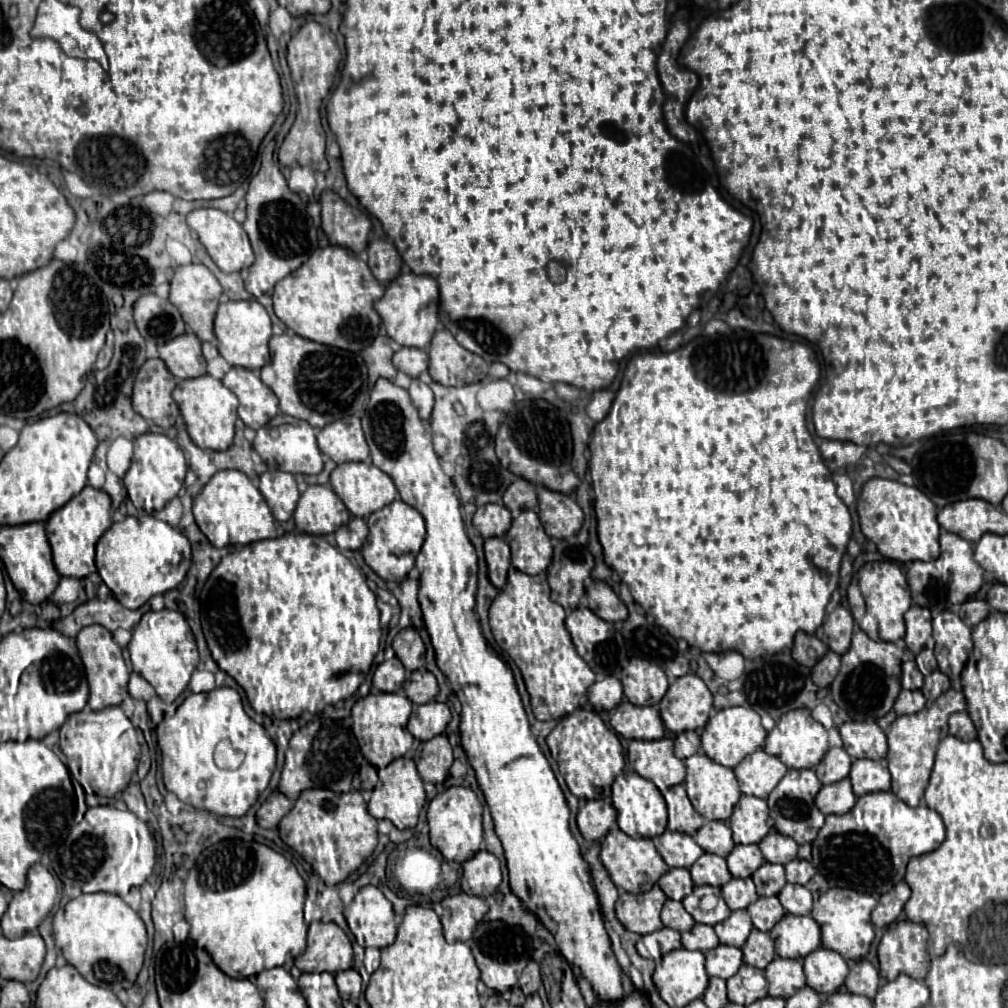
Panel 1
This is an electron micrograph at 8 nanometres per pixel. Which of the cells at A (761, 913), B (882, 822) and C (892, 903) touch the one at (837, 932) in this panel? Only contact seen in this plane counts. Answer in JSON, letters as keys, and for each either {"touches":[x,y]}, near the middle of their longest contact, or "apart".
{"A":"apart","B":{"touches":[856,891]},"C":{"touches":[870,915]}}

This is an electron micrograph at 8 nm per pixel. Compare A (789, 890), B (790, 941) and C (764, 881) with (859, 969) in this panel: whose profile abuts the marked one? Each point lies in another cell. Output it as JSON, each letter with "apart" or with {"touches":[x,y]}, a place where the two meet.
{"A":"apart","B":"apart","C":"apart"}

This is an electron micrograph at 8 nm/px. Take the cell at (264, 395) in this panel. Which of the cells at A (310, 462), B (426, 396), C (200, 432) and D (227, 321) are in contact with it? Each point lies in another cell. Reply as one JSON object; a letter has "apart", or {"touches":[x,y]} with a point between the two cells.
{"A":{"touches":[266,423]},"B":"apart","C":{"touches":[235,397]},"D":{"touches":[245,367]}}

